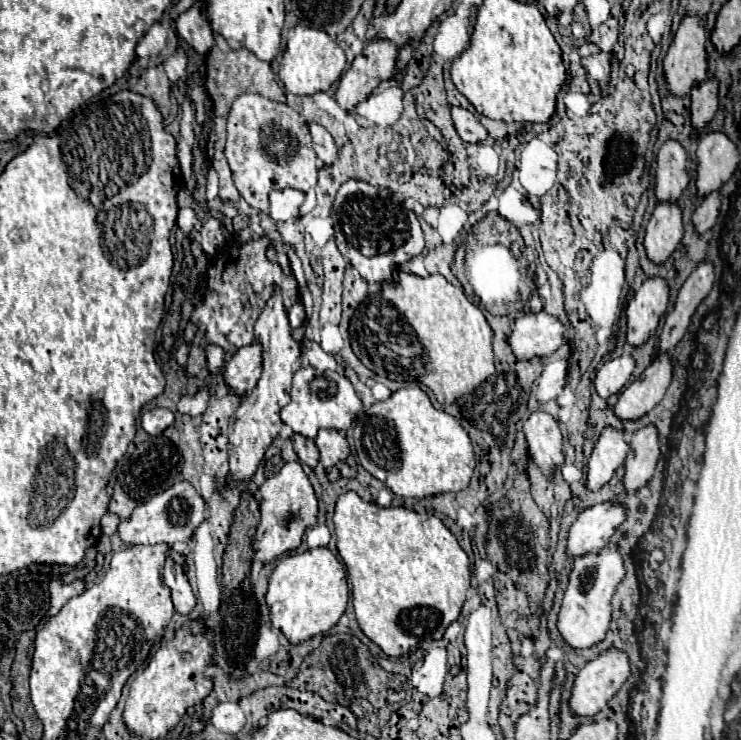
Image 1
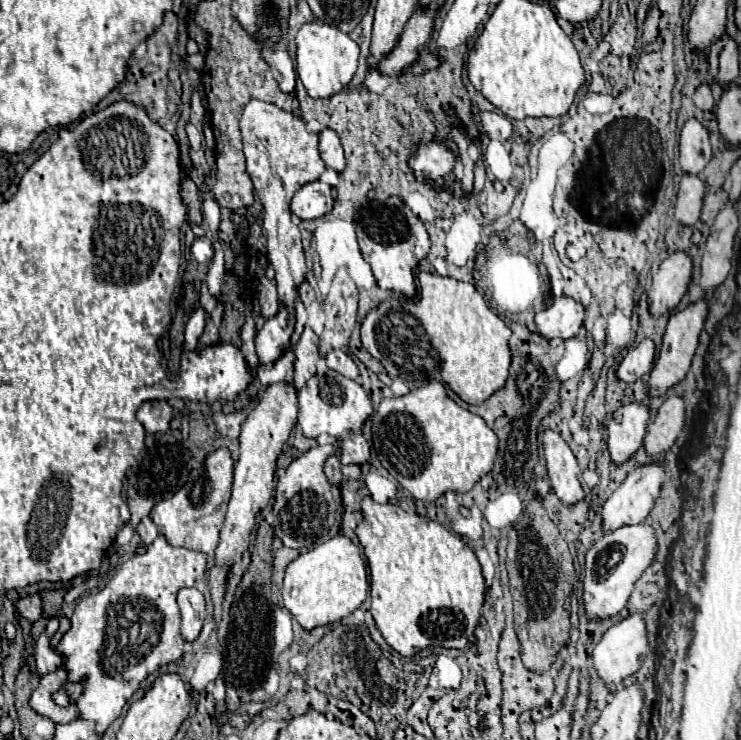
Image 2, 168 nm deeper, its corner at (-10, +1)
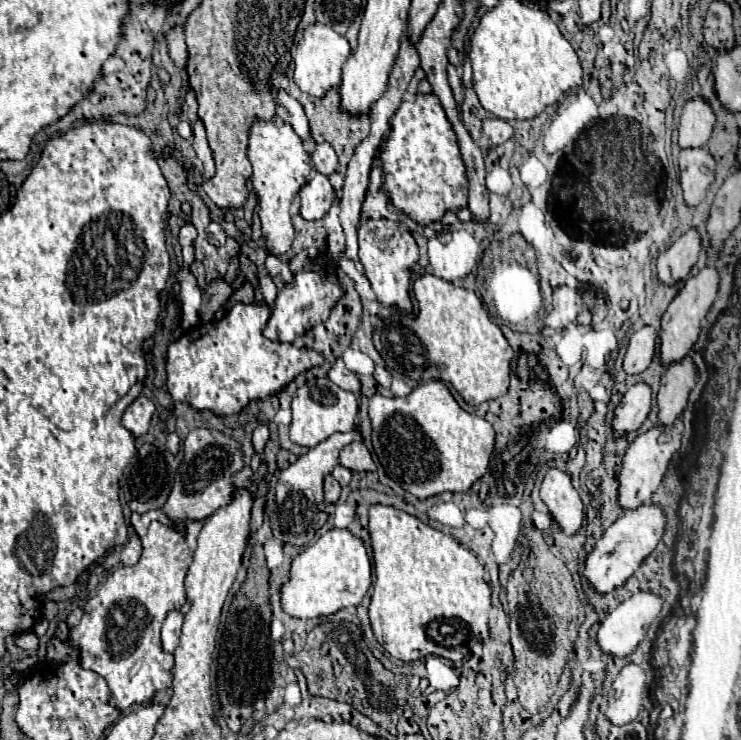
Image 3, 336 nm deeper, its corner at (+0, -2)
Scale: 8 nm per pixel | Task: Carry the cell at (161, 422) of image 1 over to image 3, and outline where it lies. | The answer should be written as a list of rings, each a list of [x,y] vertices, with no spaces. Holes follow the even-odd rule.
[[[138,396],[124,412],[122,424],[128,428],[134,436],[144,436],[150,428],[150,420],[154,414],[154,404],[146,396]]]

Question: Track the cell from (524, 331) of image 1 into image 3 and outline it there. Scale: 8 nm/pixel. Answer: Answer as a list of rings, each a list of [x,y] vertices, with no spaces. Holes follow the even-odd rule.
[[[566,286],[554,290],[554,300],[552,300],[552,310],[544,318],[544,326],[548,328],[566,328],[568,324],[576,322],[576,316],[582,312],[580,306],[580,296],[576,290],[570,290]]]

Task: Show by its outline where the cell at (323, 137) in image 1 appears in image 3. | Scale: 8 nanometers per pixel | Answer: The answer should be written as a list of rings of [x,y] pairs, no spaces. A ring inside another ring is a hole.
[[[318,142],[318,144],[314,146],[312,166],[314,166],[320,174],[324,174],[324,176],[330,176],[332,172],[338,170],[338,158],[336,158],[336,154],[334,154],[334,150],[332,150],[330,144]]]

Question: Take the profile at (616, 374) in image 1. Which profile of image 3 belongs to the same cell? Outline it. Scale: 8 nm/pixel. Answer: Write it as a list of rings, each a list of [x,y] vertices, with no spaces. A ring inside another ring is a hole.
[[[644,326],[636,330],[630,338],[626,356],[624,356],[624,372],[626,374],[640,374],[644,372],[656,352],[656,334],[652,326]]]

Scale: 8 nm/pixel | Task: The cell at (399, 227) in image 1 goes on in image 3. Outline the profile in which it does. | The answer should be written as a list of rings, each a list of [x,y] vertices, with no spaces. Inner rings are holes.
[[[386,220],[382,222],[362,222],[358,228],[358,256],[364,266],[364,274],[372,284],[372,290],[376,292],[378,302],[384,306],[398,306],[406,312],[412,310],[412,300],[410,300],[410,268],[418,262],[418,244],[412,238],[412,234],[406,230],[404,224],[394,222],[388,224]],[[374,224],[376,230],[370,228]]]

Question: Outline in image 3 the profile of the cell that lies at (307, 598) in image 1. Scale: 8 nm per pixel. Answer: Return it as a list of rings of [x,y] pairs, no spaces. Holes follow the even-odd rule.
[[[328,530],[316,544],[302,550],[290,566],[288,580],[280,586],[282,610],[292,618],[308,620],[330,616],[342,608],[358,606],[370,588],[370,560],[364,544],[348,530]]]

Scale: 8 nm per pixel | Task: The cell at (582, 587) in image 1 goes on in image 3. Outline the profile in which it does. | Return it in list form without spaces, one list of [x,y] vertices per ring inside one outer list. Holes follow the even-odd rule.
[[[644,504],[636,510],[624,512],[624,516],[604,530],[602,538],[584,560],[584,578],[590,582],[590,586],[600,594],[608,594],[614,588],[626,584],[626,580],[640,568],[642,560],[650,556],[650,552],[660,542],[664,534],[664,522],[664,512],[656,504]]]

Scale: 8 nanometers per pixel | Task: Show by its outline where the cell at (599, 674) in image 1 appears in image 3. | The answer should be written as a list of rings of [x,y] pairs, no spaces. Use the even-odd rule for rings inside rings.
[[[634,594],[612,610],[598,630],[598,646],[612,658],[630,656],[642,642],[650,622],[658,616],[662,598],[654,594]]]

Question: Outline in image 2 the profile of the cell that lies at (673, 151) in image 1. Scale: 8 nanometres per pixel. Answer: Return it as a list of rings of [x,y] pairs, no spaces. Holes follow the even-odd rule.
[[[688,119],[680,133],[680,165],[686,173],[700,173],[712,157],[708,129],[698,119]]]

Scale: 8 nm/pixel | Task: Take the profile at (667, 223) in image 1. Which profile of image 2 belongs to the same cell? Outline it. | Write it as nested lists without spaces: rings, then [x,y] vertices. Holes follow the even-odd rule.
[[[684,173],[680,191],[678,191],[678,201],[676,201],[676,219],[682,225],[692,225],[700,219],[704,191],[706,191],[706,185],[700,179],[700,175]]]

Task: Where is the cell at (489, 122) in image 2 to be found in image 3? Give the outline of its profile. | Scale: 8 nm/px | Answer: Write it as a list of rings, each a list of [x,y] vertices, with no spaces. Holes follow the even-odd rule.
[[[488,118],[488,120],[484,120],[482,122],[482,132],[492,142],[492,146],[504,144],[514,134],[512,126],[506,120],[500,120],[500,118]]]

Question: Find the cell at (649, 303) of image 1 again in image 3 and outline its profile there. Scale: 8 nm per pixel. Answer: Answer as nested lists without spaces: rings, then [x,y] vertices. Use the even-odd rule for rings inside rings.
[[[688,230],[682,234],[666,252],[662,252],[656,260],[658,280],[666,286],[672,286],[680,280],[686,280],[692,266],[698,260],[700,252],[700,236],[696,230]]]

